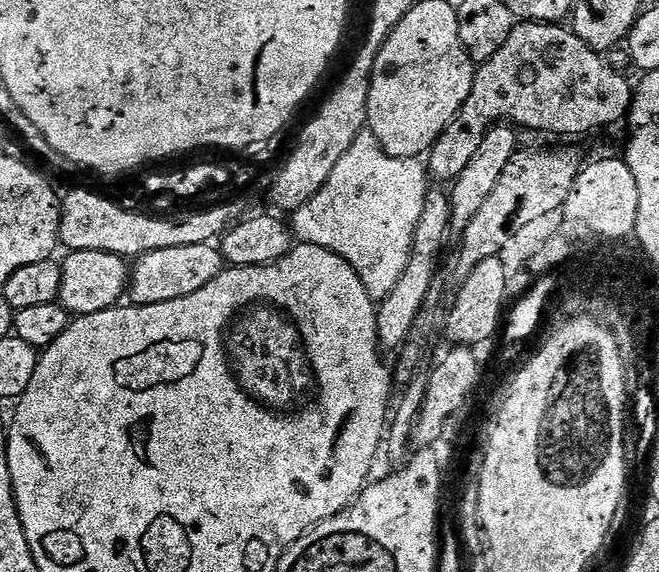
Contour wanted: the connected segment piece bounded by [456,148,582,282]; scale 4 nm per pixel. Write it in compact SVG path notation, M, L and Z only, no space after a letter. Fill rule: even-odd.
M532 148L529 152L518 150L510 158L498 186L490 190L490 198L482 202L482 210L470 218L470 226L459 237L460 253L456 256L457 281L465 278L486 258L494 258L503 253L503 248L522 230L530 229L531 223L543 218L550 211L559 211L568 203L568 195L578 178L582 159L576 152L543 152Z

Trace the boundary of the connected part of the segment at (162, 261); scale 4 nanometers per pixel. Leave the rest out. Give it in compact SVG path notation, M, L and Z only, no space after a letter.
M215 243L154 250L150 254L139 257L131 265L130 283L126 296L136 306L174 302L174 298L186 298L186 294L194 294L202 290L202 286L214 282L214 278L218 278L218 274L222 274L225 267L224 255L220 253Z

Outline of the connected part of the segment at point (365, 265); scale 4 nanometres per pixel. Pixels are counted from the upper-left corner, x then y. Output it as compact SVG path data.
M365 130L358 134L358 138L354 138L354 146L342 154L338 166L334 166L330 178L326 178L322 190L318 190L318 194L314 194L314 198L310 198L310 202L303 204L297 212L291 213L292 235L299 243L322 246L338 254L338 258L350 262L362 286L366 286L370 298L379 302L386 298L386 294L390 294L390 290L394 290L398 278L402 278L406 270L406 262L410 262L414 230L418 226L418 218L422 218L422 206L429 191L430 177L419 159L403 160L388 156L386 150L382 150L378 138Z

